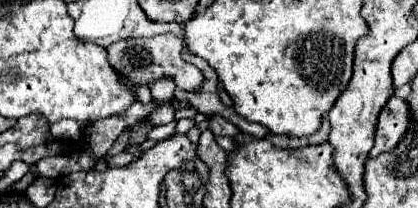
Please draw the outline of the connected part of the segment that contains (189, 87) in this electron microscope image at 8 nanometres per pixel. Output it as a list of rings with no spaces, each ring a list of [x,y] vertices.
[[[161,34],[155,38],[121,40],[121,42],[111,44],[107,48],[107,52],[109,52],[109,60],[117,68],[117,72],[123,72],[123,76],[127,76],[127,80],[131,80],[131,84],[151,84],[151,80],[157,80],[157,76],[171,76],[179,90],[193,92],[193,90],[201,88],[201,84],[205,82],[203,72],[197,66],[193,66],[181,58],[181,54],[179,54],[181,40],[173,34]]]

